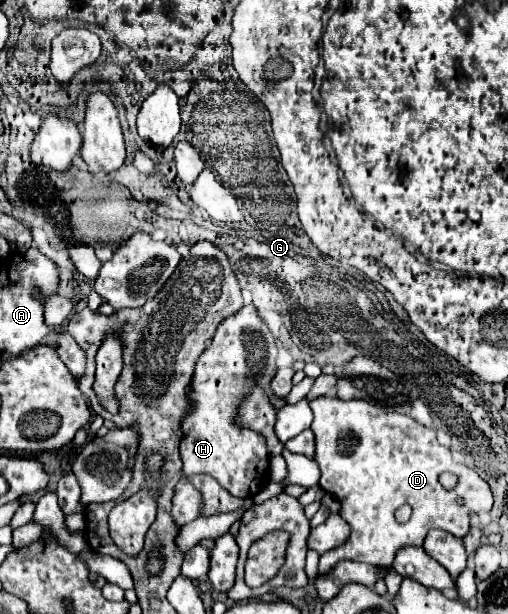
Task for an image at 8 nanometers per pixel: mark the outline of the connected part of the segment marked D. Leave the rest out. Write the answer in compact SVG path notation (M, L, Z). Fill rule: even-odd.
M320 396L320 398L316 398L316 400L310 402L310 408L312 408L312 412L314 412L312 432L314 432L314 436L316 436L316 456L314 456L314 460L318 462L320 472L322 472L320 486L322 486L326 492L332 492L332 494L340 500L340 504L342 504L340 516L342 516L342 518L350 524L350 528L352 528L350 538L348 538L348 542L346 542L344 546L334 548L334 550L330 550L330 552L326 552L326 554L320 556L320 570L318 570L320 574L330 572L332 566L336 564L336 560L356 560L356 562L366 562L366 564L372 564L372 566L378 566L378 568L390 568L392 562L394 562L396 552L398 552L400 548L404 548L404 546L422 546L422 542L424 542L428 530L440 528L440 530L446 530L446 532L454 534L456 538L462 538L462 536L468 532L468 528L470 528L468 514L470 514L470 512L489 512L490 508L492 508L492 492L490 492L490 486L488 486L474 470L470 470L468 466L456 464L456 462L452 460L450 448L446 448L446 446L442 446L442 444L438 442L436 432L430 430L430 428L426 428L426 426L422 426L422 424L418 424L414 418L384 408L384 420L380 420L380 406L374 406L374 404L366 402L366 400L340 400L340 398L336 398L336 396ZM446 470L450 470L452 474L458 476L458 484L456 484L452 490L446 490L446 488L438 482L438 476L440 476L442 472L446 472ZM458 498L463 499L463 505L458 506L458 502L456 502ZM402 504L410 504L410 506L412 506L412 518L410 518L406 524L398 524L398 522L394 520L394 512L396 512L396 508L402 506Z

